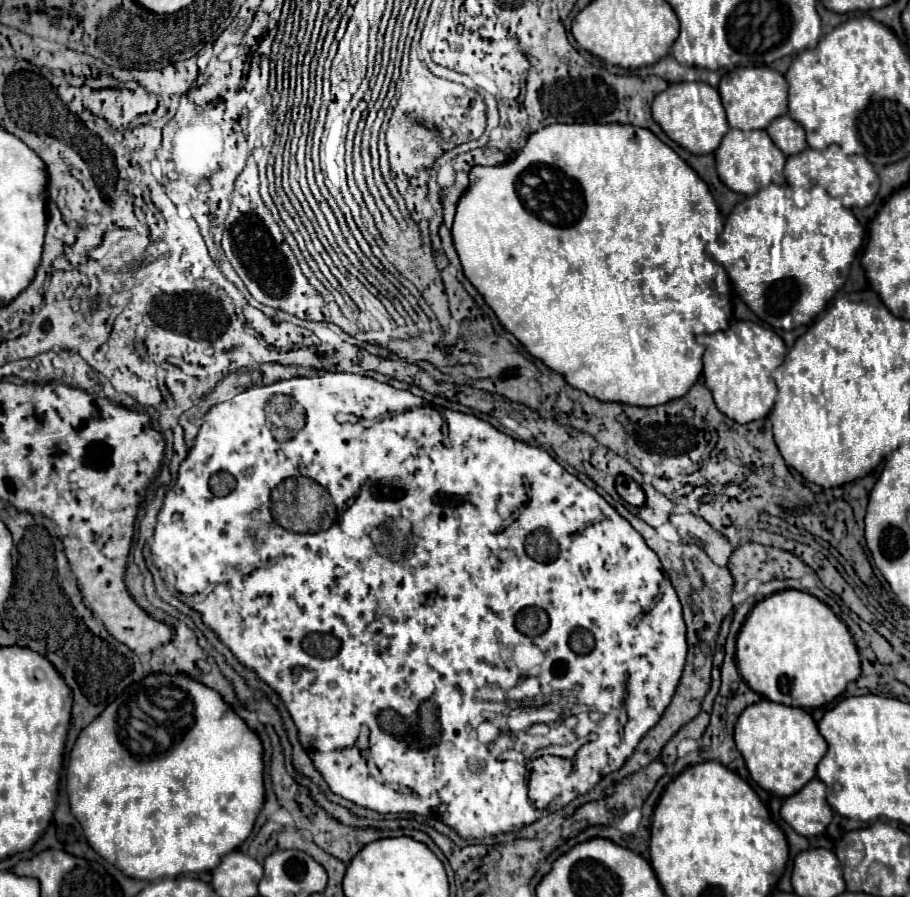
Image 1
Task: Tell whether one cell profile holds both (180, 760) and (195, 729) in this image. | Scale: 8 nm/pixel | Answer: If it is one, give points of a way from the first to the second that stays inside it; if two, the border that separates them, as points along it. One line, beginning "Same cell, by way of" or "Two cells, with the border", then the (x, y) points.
Same cell, by way of (181, 746)

